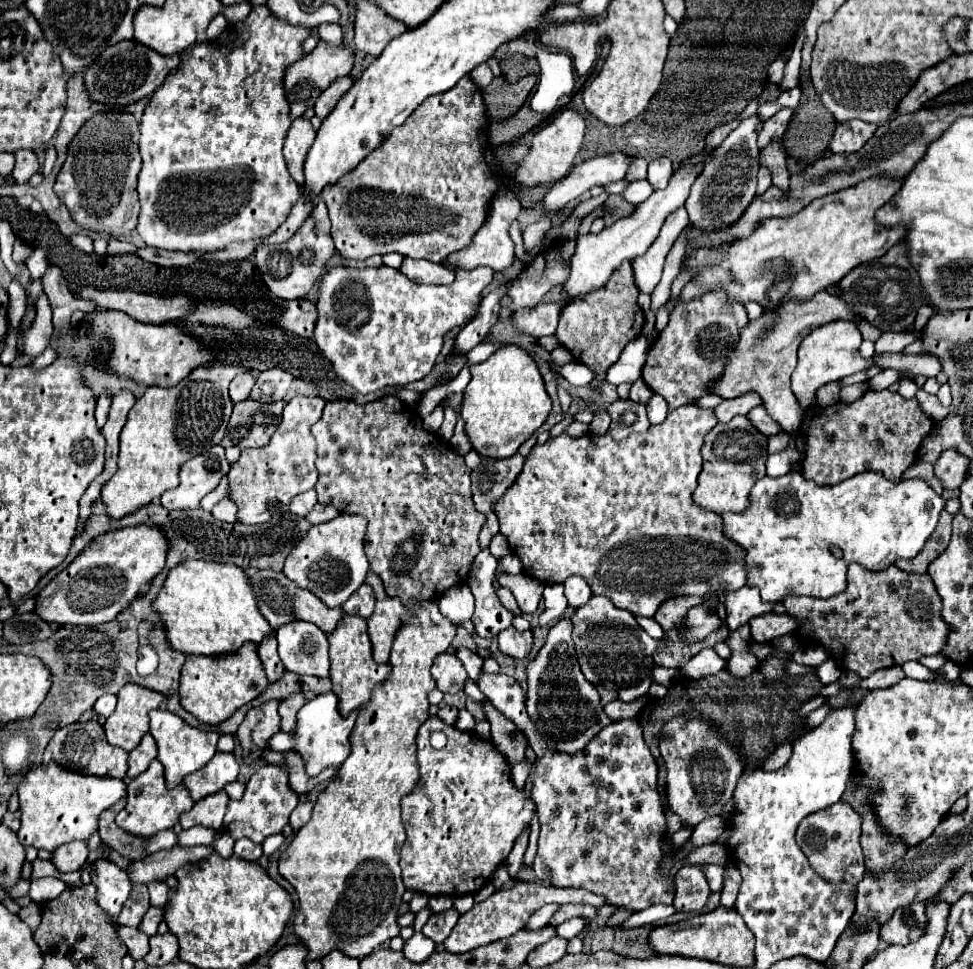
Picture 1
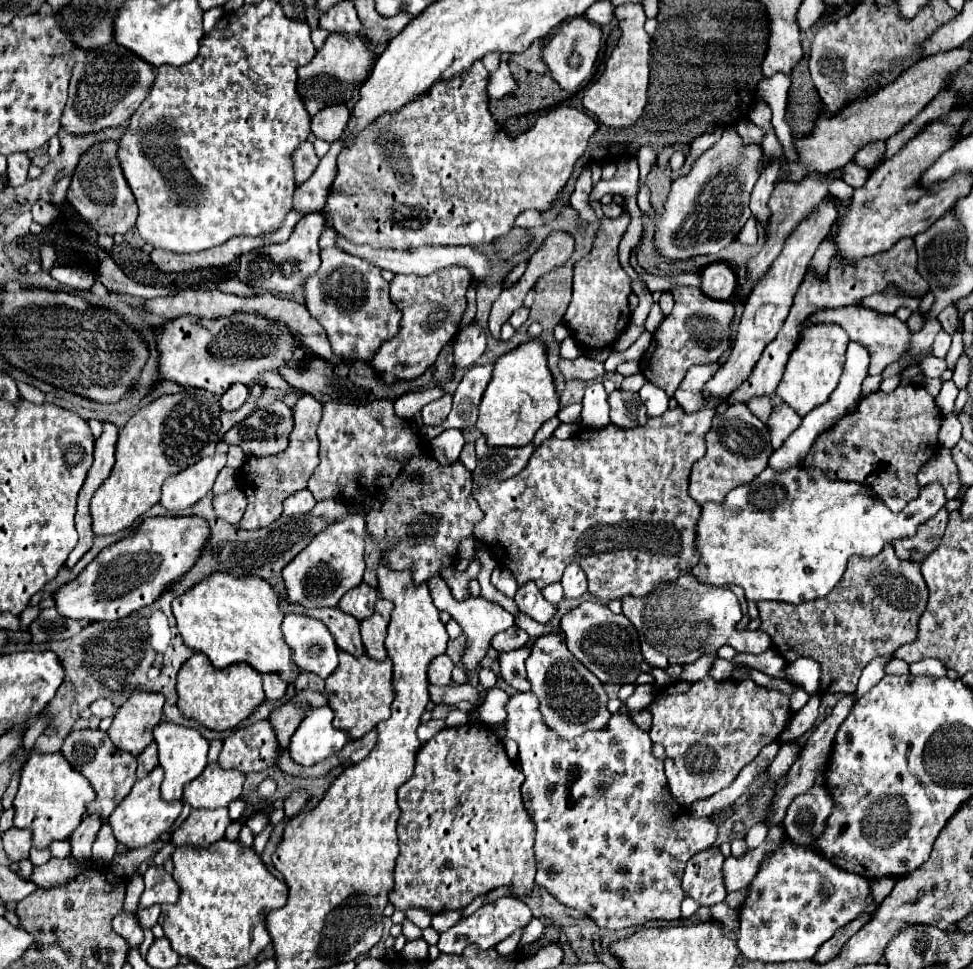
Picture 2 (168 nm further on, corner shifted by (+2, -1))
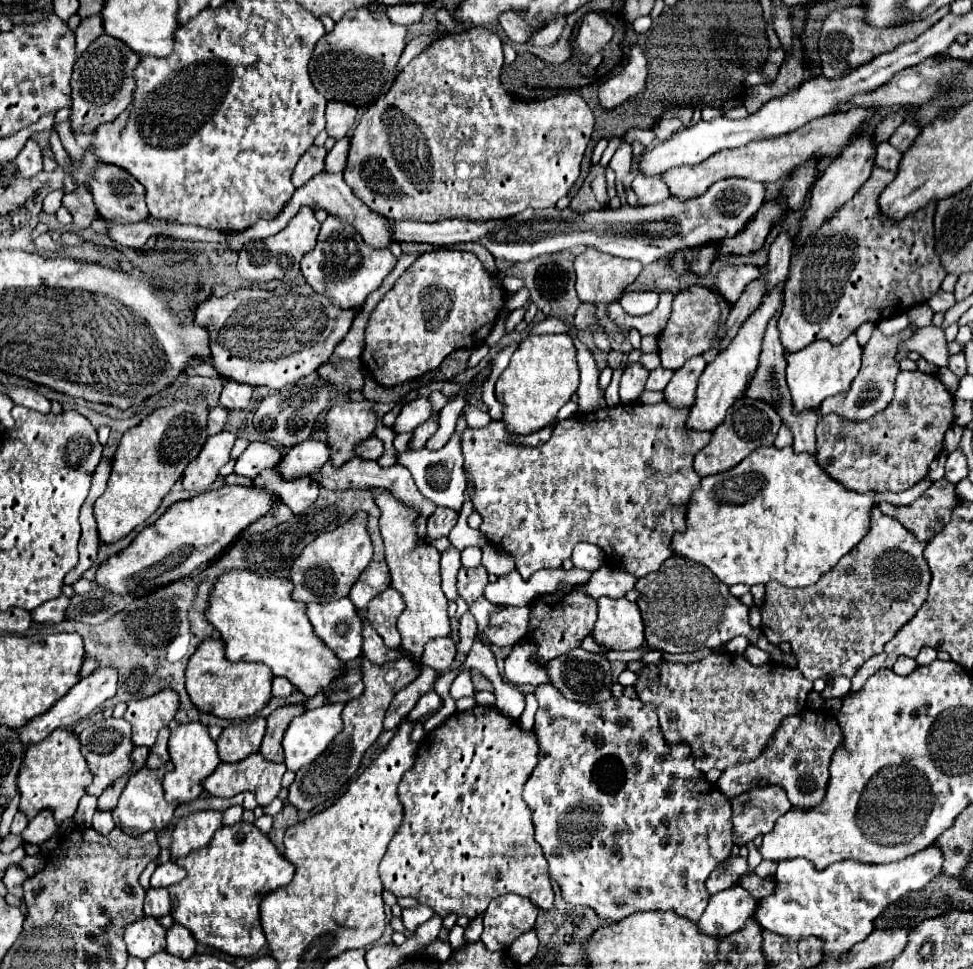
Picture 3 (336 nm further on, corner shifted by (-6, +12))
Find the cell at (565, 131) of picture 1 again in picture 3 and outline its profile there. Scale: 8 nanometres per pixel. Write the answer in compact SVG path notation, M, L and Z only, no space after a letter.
M475 27L469 29L467 33L459 33L455 37L445 37L443 41L435 41L429 49L425 49L419 57L415 57L397 77L393 87L381 95L361 117L359 125L353 131L351 137L351 147L349 147L349 159L345 167L345 183L351 187L355 197L359 197L371 211L391 219L391 221L423 221L423 223L435 223L443 219L461 219L461 221L495 221L495 219L505 219L513 217L527 207L555 207L555 203L569 193L569 189L575 185L579 179L581 171L581 159L585 153L585 147L591 139L593 133L593 111L589 105L583 101L581 95L577 93L561 93L553 95L543 101L519 101L513 95L509 95L501 81L501 67L503 67L503 43L497 33L485 29L485 27Z

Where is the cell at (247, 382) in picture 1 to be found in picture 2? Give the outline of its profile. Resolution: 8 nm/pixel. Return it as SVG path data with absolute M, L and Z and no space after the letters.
M235 384L231 386L221 398L219 398L219 404L221 404L221 410L223 412L233 412L233 410L239 410L245 400L249 396L249 388L243 386L243 384Z

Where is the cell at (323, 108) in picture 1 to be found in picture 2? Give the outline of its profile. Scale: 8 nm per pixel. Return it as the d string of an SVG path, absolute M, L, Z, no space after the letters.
M327 106L313 116L311 130L317 138L331 144L339 138L339 134L343 134L347 122L349 122L347 106Z

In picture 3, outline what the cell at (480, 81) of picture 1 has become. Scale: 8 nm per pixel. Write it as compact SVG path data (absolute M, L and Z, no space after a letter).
M505 13L501 27L505 29L507 37L517 43L525 43L529 39L529 35L535 31L535 29L531 29L531 25L523 25L523 21L519 21L519 17L515 17L515 13Z

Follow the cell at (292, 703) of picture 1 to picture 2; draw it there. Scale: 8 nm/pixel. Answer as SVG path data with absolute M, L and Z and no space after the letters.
M305 690L299 692L291 702L275 708L269 716L269 722L275 730L277 742L279 742L279 750L287 750L289 746L289 738L293 736L293 732L297 730L299 722L303 720L303 714L315 706L327 706L327 696L313 692L313 690Z

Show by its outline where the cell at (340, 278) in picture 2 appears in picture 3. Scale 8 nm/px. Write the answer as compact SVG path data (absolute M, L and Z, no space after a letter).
M331 217L321 225L321 233L317 237L317 245L311 253L301 259L301 273L305 281L321 295L325 295L333 305L341 309L357 309L365 303L365 299L377 291L385 277L393 271L397 257L389 249L367 249L359 233L349 229L349 225L341 225L337 217Z

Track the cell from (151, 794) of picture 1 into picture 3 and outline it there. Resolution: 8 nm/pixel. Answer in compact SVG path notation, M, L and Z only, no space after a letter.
M167 761L165 765L161 765L159 769L149 769L149 767L141 767L137 773L133 773L119 797L119 803L117 807L113 809L113 819L115 819L115 825L131 835L131 837L137 837L137 835L143 835L147 831L163 831L171 817L173 817L173 811L177 809L177 801L165 801L163 797L163 777L165 773L169 773L173 769L173 763Z

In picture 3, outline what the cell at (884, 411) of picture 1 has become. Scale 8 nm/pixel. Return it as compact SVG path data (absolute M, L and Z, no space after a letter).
M901 371L897 375L895 399L885 411L867 421L847 421L825 415L817 423L817 463L847 489L905 491L927 477L931 461L943 449L943 435L953 425L953 395L935 375Z

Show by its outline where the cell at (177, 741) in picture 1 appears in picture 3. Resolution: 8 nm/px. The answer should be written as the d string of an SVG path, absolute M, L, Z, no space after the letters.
M199 721L181 723L175 729L171 729L169 755L171 755L171 761L173 761L175 769L171 773L167 773L167 777L163 779L163 789L165 789L167 801L177 801L177 803L197 799L203 791L201 781L205 777L209 777L215 771L215 767L221 763L221 759L217 755L217 743L209 737L207 727Z

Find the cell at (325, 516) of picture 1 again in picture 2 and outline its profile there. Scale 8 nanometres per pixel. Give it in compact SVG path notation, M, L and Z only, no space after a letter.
M319 500L311 510L311 514L321 514L329 520L335 520L335 518L343 518L347 514L347 508L339 500Z

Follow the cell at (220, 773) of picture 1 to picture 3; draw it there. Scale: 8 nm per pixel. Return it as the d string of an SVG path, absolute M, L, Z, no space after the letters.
M251 753L251 757L245 757L237 763L219 763L219 767L203 781L203 789L213 797L233 797L243 791L253 791L259 805L269 805L273 799L279 797L281 791L281 777L285 773L283 763L271 763L261 753Z

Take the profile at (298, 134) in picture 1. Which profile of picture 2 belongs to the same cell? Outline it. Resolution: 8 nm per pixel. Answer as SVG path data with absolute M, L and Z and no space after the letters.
M311 142L301 144L301 148L293 156L293 164L295 164L295 184L297 186L301 186L305 180L309 180L309 176L317 168L317 162L319 162L319 158L317 158L317 154L313 150L313 144Z

